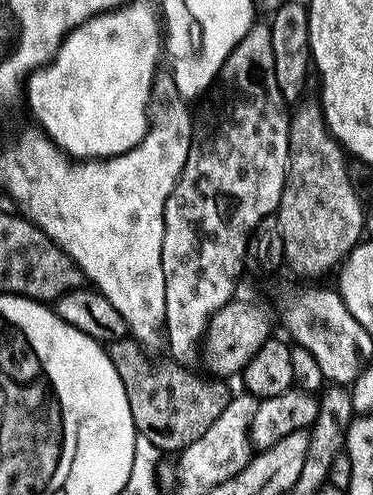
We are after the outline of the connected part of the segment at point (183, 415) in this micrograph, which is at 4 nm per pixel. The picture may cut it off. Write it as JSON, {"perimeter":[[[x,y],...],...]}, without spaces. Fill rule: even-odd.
{"perimeter":[[[130,336],[112,340],[109,352],[113,367],[117,367],[117,375],[121,375],[121,383],[125,383],[125,395],[129,395],[129,407],[133,411],[137,433],[148,438],[164,454],[178,454],[180,449],[189,447],[193,439],[201,439],[201,435],[213,427],[213,419],[225,411],[232,399],[232,390],[227,390],[222,380],[215,379],[210,382],[212,385],[206,385],[186,373],[183,370],[186,368],[174,360],[166,359],[160,365],[139,361],[141,346]]]}

